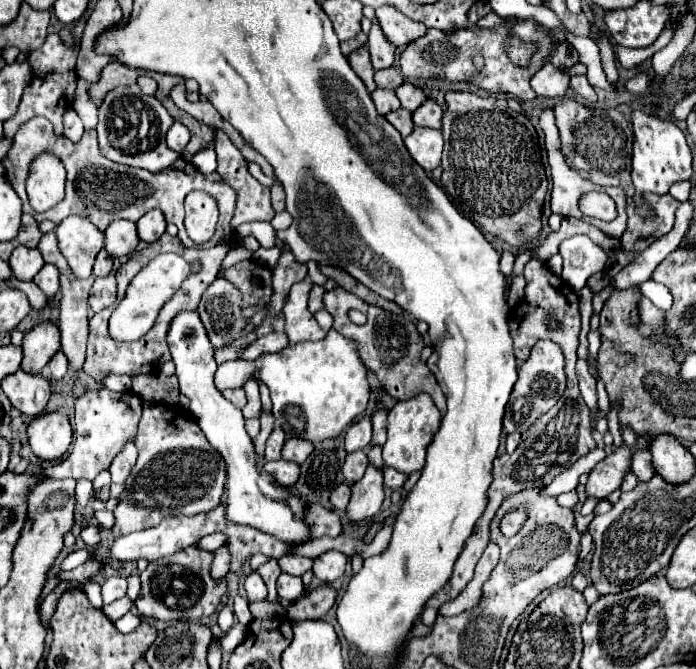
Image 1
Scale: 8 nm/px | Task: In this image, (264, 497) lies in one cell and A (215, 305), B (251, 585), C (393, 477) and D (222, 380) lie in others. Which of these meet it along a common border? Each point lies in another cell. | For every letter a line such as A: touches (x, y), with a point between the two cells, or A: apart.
A: touches (204, 329)
B: apart
C: apart
D: touches (213, 380)

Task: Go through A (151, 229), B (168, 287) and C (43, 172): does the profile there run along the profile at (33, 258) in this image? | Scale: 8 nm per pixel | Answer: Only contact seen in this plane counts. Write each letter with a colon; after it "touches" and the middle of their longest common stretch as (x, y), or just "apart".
A: apart
B: apart
C: apart

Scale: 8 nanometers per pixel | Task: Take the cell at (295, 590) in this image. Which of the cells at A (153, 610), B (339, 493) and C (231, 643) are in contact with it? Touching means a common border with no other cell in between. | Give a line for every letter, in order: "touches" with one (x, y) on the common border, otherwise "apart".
A: apart
B: apart
C: apart

